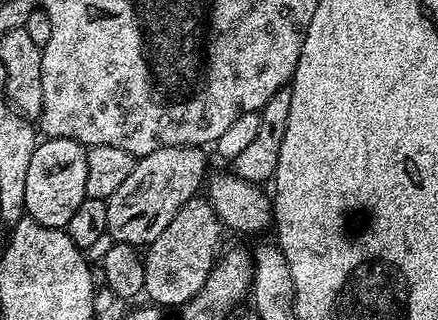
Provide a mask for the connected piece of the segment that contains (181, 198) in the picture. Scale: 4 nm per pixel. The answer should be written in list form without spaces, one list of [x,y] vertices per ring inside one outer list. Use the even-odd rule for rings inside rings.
[[[165,146],[151,154],[141,155],[135,161],[132,176],[128,176],[128,180],[124,180],[124,184],[120,184],[120,188],[116,188],[116,192],[112,192],[112,196],[105,199],[108,208],[106,233],[109,241],[145,248],[152,240],[156,240],[156,236],[160,236],[160,232],[164,232],[164,228],[172,224],[172,216],[176,216],[176,212],[180,212],[180,208],[184,208],[184,204],[188,204],[188,200],[195,198],[203,189],[204,179],[208,174],[206,152],[197,146]]]

